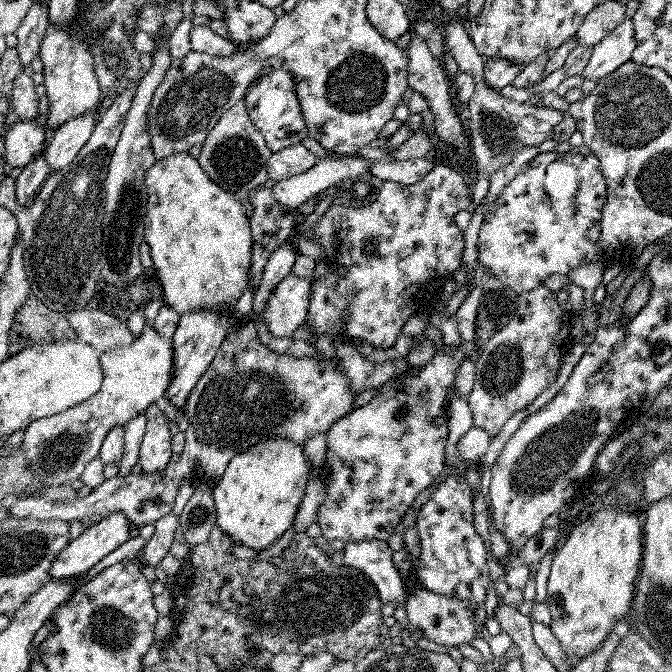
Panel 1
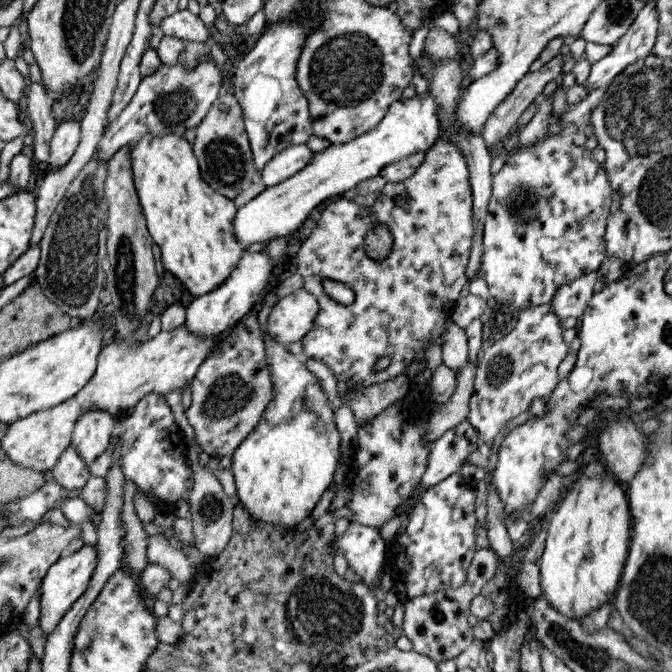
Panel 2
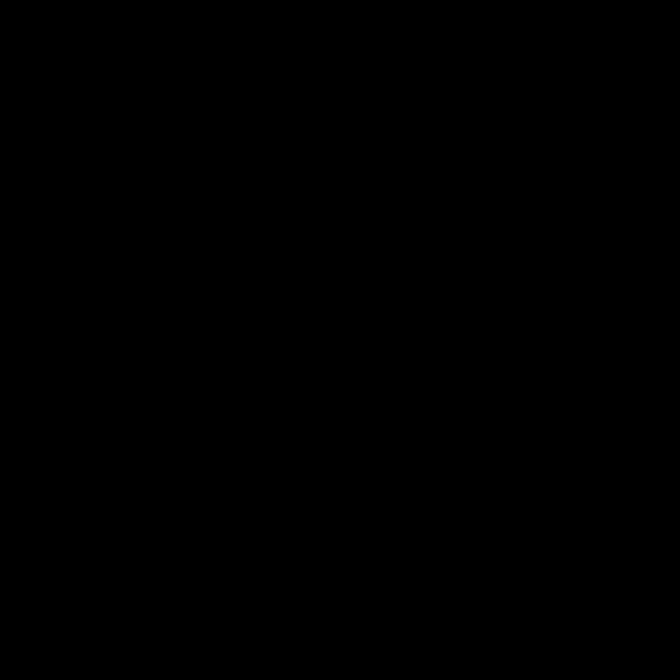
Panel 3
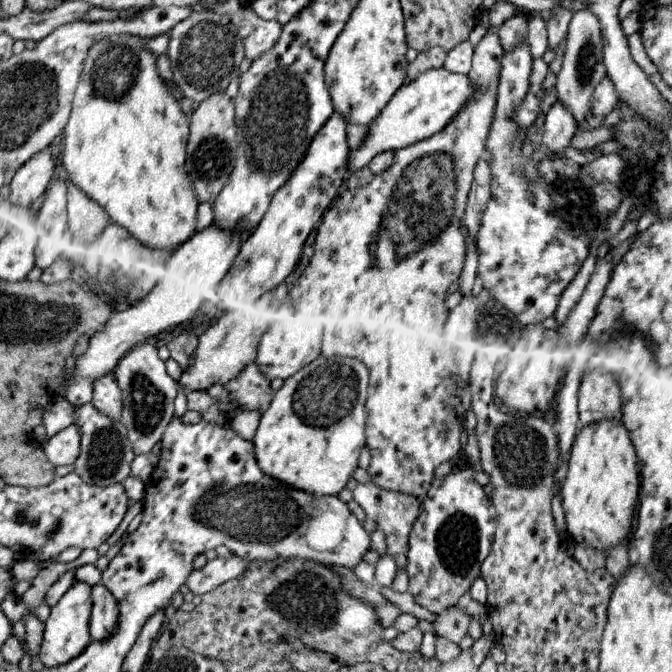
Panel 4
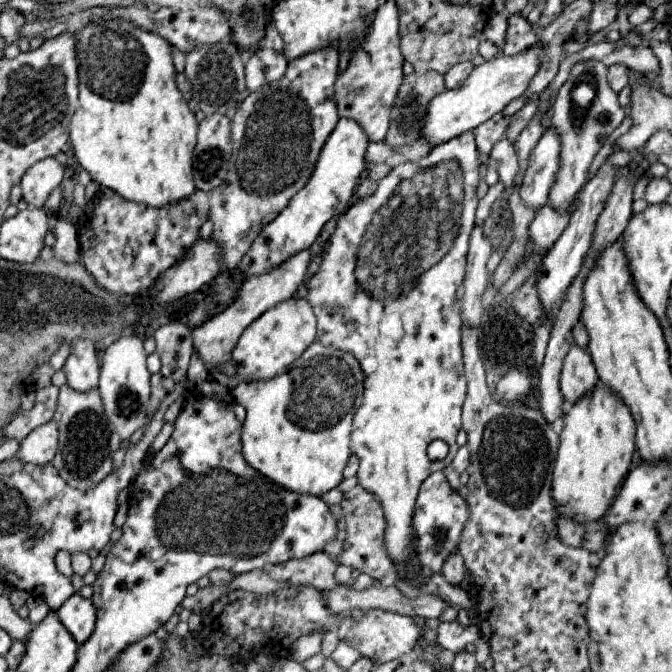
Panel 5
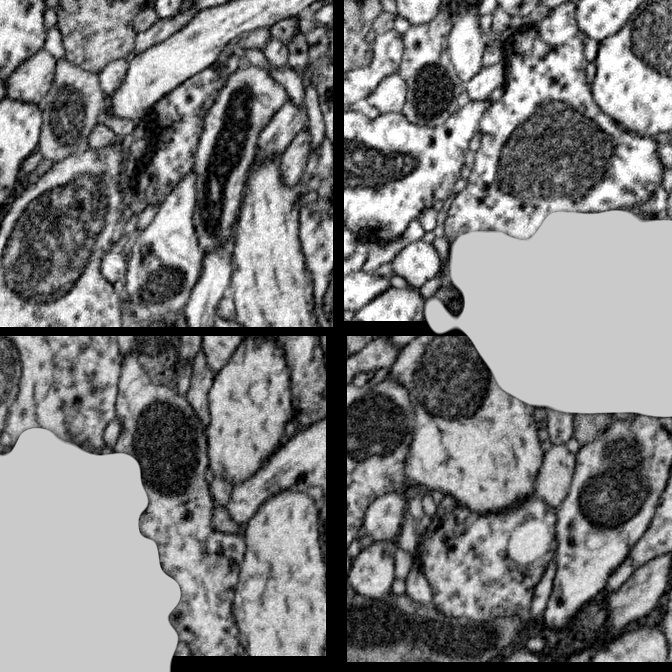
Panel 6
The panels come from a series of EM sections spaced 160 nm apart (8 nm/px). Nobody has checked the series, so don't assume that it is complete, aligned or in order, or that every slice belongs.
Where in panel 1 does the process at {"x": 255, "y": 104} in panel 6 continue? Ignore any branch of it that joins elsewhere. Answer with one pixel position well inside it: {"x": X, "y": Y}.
{"x": 600, "y": 21}

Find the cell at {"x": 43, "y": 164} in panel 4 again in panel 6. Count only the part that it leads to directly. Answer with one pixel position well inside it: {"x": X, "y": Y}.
{"x": 383, "y": 518}

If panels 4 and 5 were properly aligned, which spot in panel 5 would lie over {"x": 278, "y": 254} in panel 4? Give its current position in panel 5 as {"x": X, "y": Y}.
{"x": 285, "y": 248}

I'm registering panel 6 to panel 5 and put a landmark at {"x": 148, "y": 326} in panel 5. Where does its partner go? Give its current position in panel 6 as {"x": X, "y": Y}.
{"x": 494, "y": 652}

